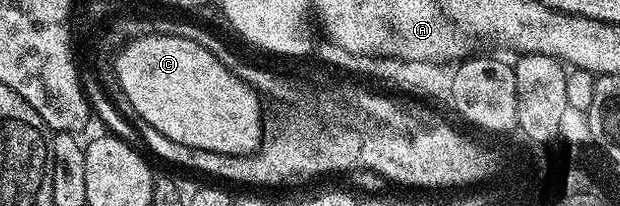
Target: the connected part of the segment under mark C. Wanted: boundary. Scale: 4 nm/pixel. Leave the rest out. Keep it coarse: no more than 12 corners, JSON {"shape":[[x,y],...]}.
{"shape":[[175,35],[130,40],[113,75],[165,137],[248,155],[258,92]]}

